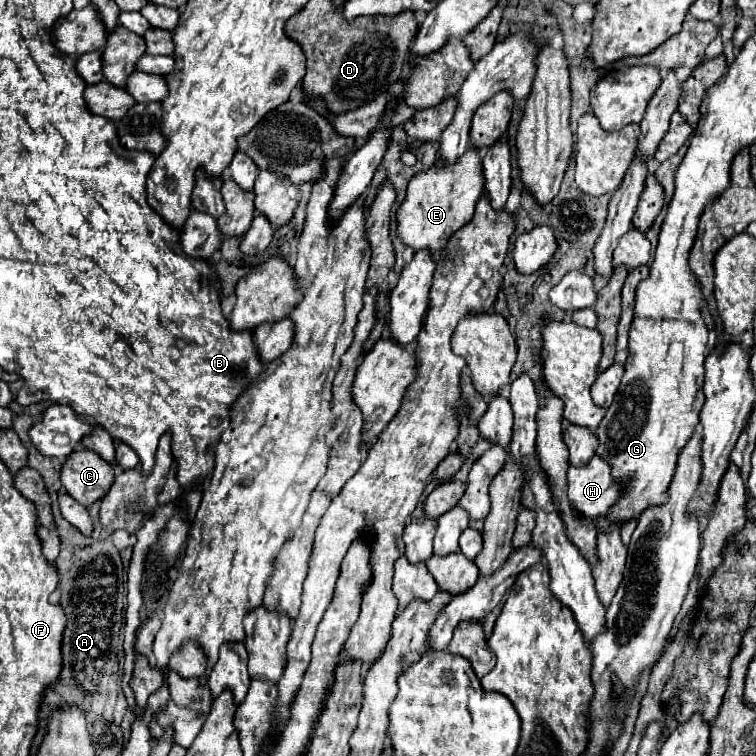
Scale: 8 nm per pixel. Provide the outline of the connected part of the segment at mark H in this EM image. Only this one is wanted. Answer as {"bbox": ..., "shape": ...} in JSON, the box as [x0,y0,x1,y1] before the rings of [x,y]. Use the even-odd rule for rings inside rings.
{"bbox":[568,457,622,519],"shape":[[[592,457],[584,467],[568,467],[568,499],[582,519],[604,515],[622,495],[612,481],[610,465],[604,459]]]}

